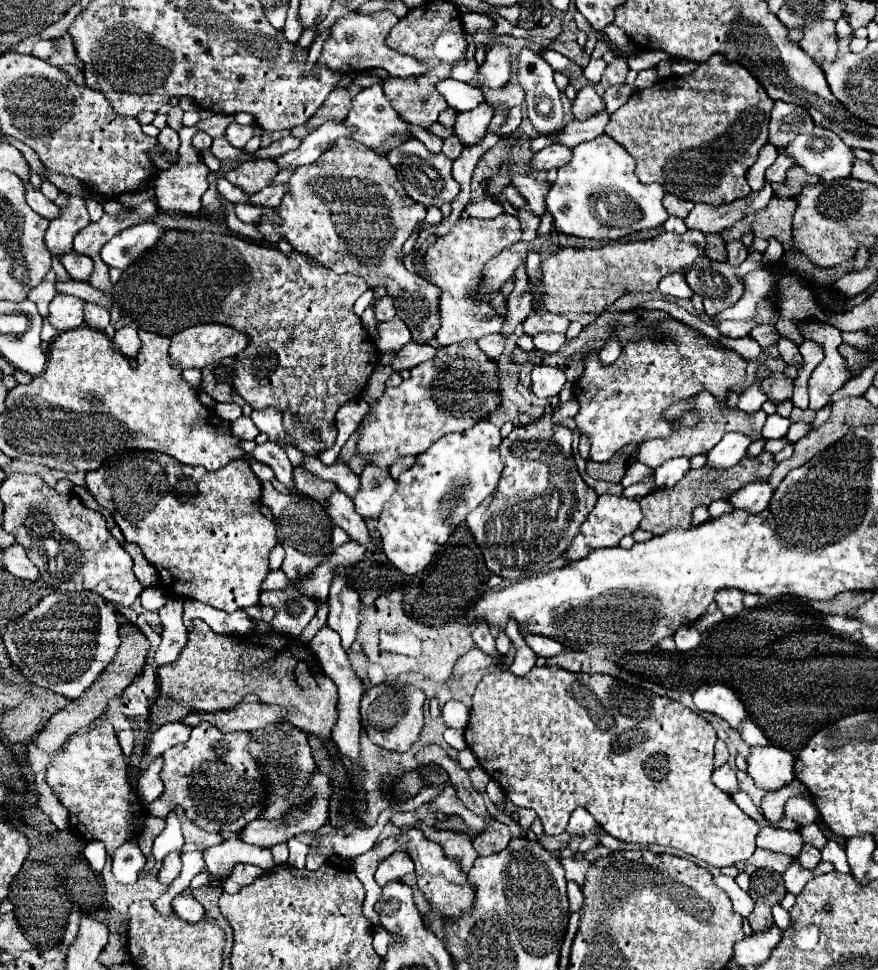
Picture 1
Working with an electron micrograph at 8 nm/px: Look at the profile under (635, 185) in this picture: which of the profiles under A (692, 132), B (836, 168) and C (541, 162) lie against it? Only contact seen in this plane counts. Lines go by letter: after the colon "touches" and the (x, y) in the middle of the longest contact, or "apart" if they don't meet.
A: touches (635, 163)
B: apart
C: touches (569, 160)

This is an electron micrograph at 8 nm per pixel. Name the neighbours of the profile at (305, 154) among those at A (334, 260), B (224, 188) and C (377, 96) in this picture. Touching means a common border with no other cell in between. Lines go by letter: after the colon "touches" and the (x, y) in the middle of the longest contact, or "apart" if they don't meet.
A: touches (325, 152)
B: apart
C: touches (351, 125)

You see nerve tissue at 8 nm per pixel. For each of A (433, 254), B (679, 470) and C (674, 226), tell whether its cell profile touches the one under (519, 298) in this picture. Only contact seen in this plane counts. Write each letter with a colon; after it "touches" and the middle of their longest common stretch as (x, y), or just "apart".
A: touches (505, 324)
B: apart
C: apart

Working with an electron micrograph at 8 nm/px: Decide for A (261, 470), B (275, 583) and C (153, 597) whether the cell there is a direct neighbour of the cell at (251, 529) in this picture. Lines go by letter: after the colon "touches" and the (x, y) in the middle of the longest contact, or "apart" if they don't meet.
A: touches (253, 471)
B: touches (263, 580)
C: touches (163, 589)

